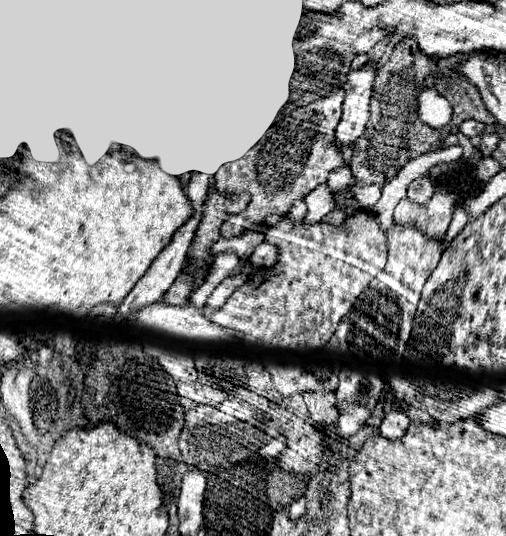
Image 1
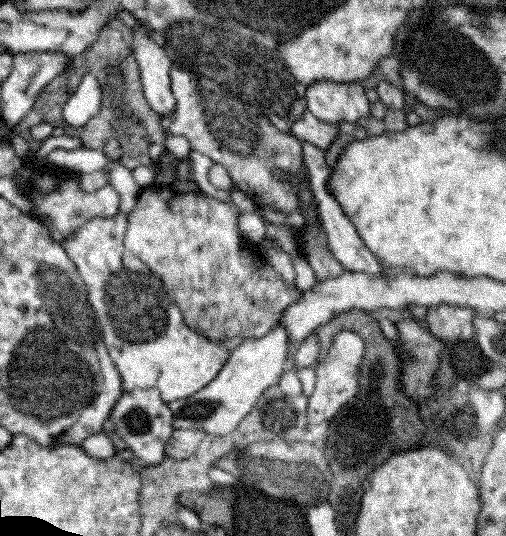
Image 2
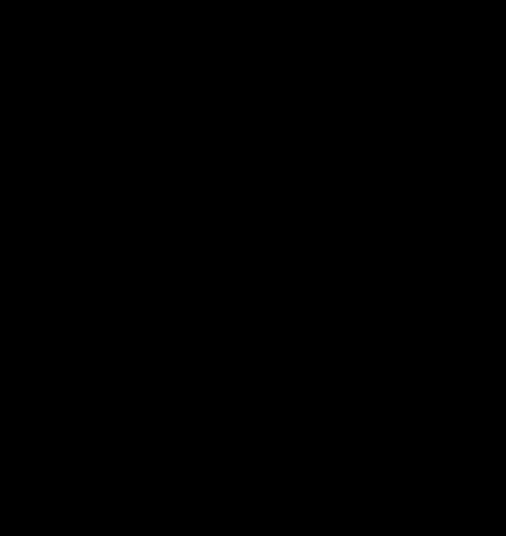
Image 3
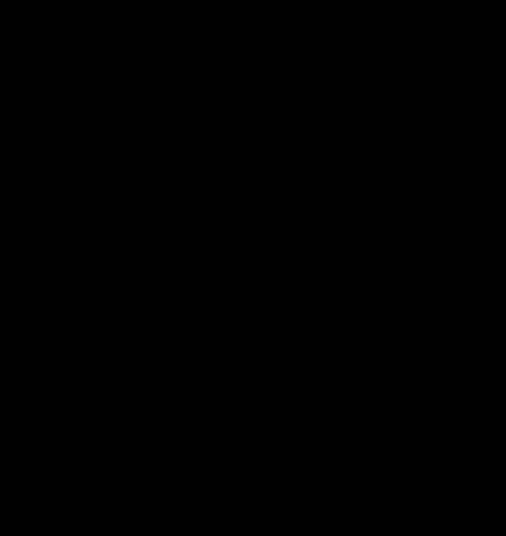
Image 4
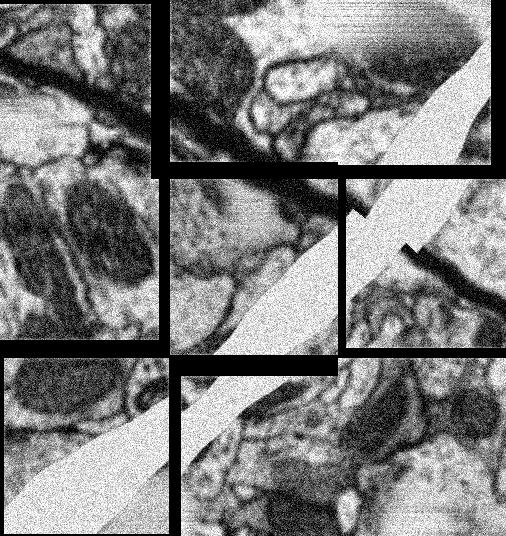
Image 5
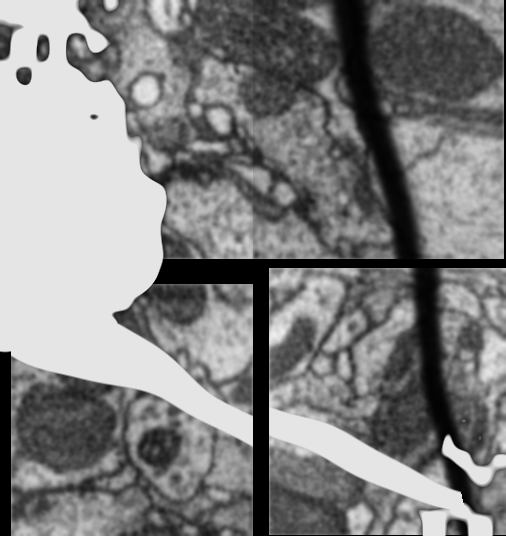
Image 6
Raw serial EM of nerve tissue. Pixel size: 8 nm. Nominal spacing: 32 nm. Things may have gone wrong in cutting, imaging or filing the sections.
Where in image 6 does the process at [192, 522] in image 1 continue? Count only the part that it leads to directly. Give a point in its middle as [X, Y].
[358, 516]

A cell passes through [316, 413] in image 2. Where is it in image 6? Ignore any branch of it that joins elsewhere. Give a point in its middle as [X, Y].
[374, 350]

